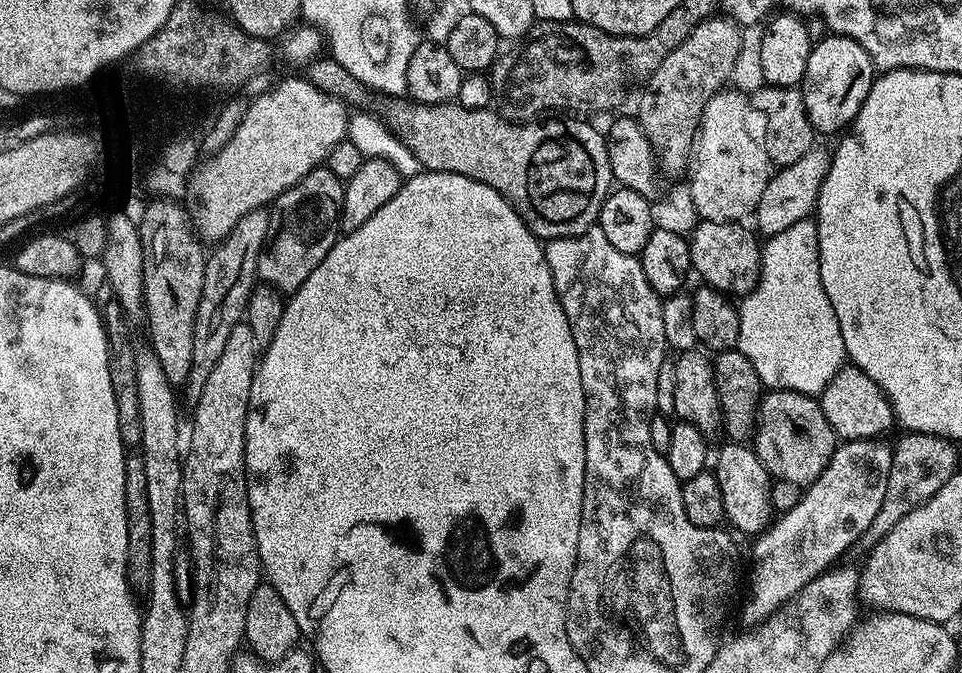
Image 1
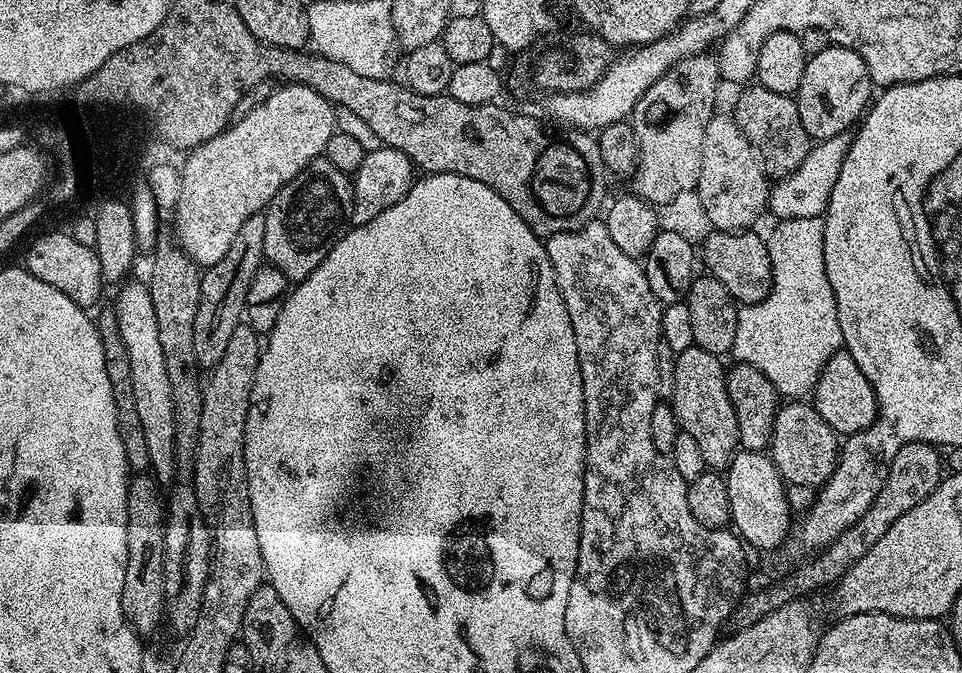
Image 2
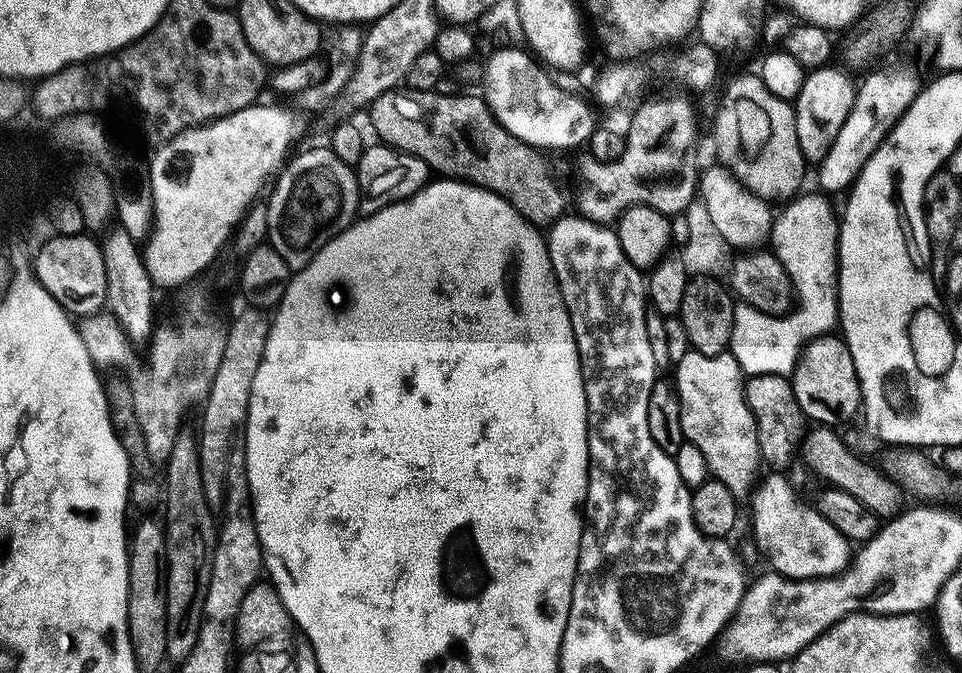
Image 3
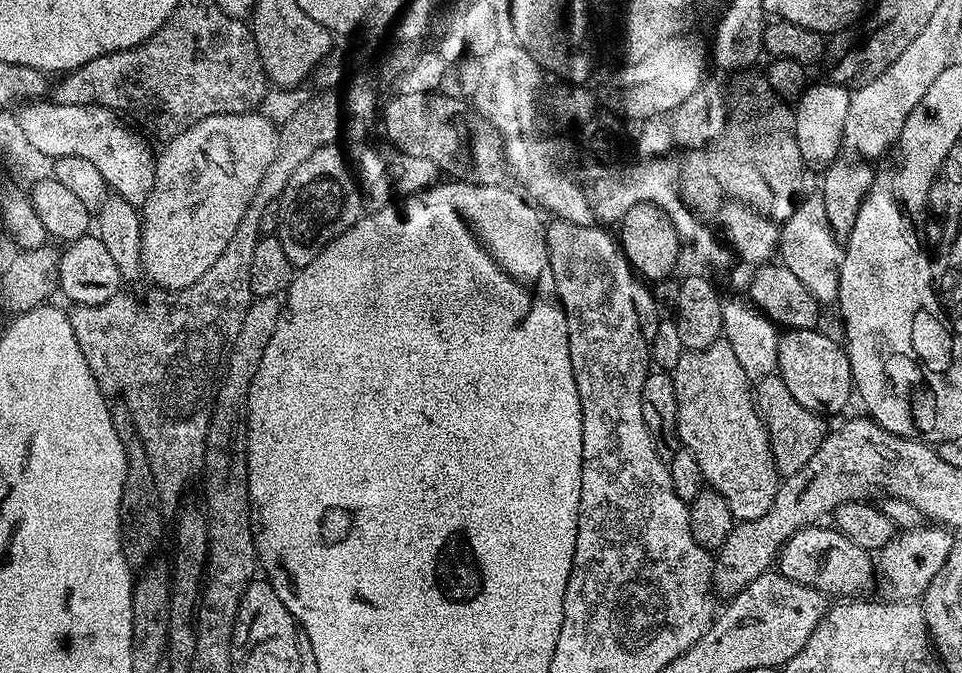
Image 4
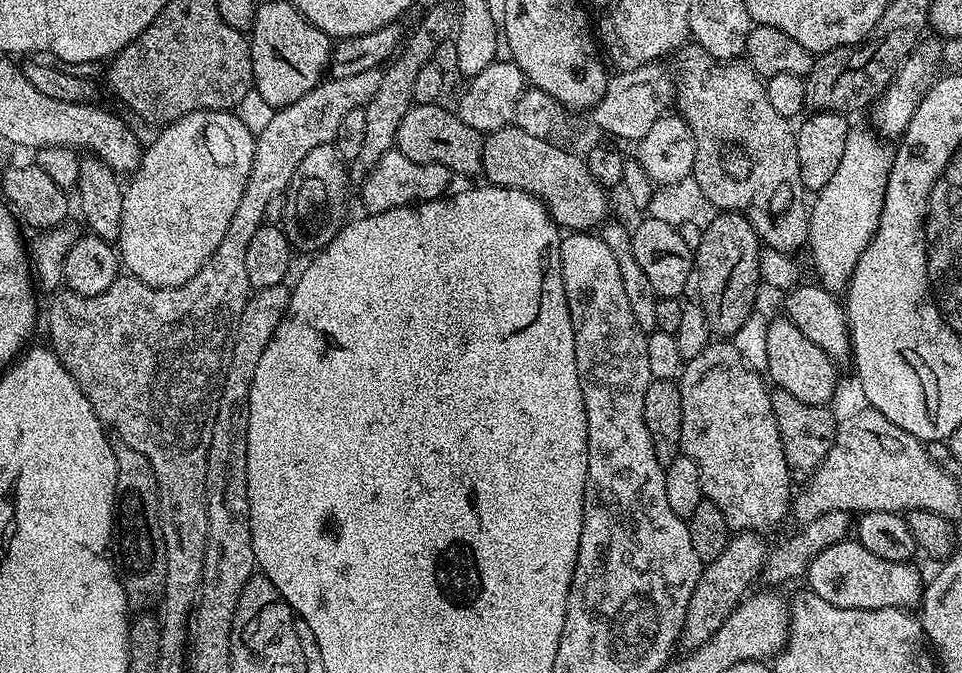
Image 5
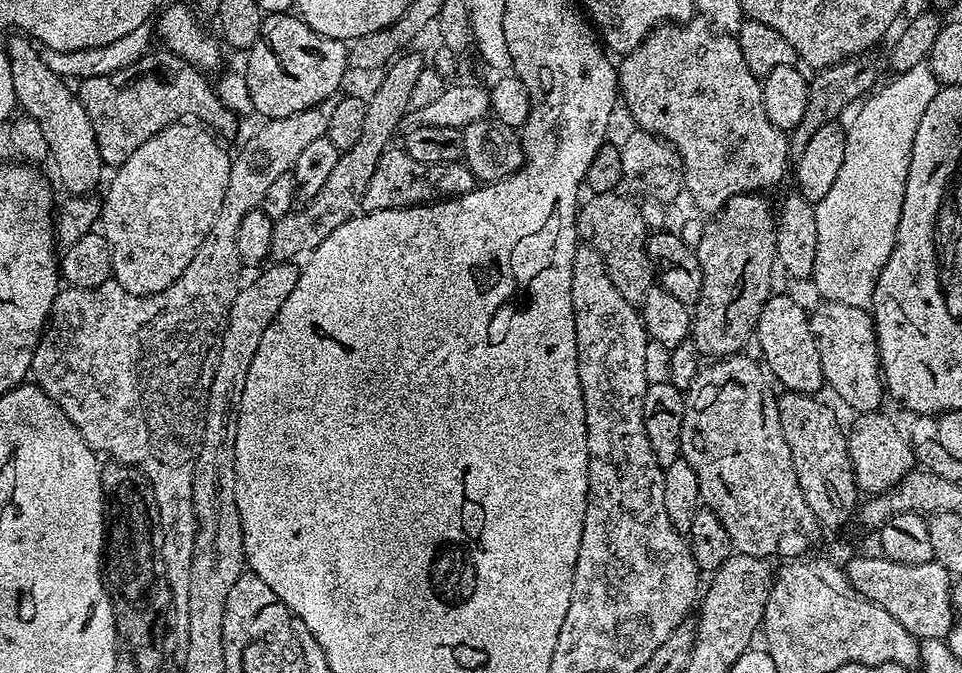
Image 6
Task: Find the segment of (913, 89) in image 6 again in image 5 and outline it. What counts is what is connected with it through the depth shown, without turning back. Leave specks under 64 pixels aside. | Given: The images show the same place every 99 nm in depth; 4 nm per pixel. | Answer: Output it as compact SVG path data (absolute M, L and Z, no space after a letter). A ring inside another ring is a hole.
M849 131L846 150L842 154L842 162L838 162L838 170L834 170L834 178L820 189L815 197L816 204L814 200L810 208L812 258L820 275L819 283L833 294L847 289L858 258L878 230L888 171L892 168L893 149L888 149L879 135L868 132Z

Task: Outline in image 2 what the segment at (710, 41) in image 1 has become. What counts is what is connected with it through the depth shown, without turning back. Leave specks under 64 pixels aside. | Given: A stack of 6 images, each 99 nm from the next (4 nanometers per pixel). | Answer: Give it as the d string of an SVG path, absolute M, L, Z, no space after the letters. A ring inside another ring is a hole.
M701 54L682 58L634 106L630 123L638 138L640 157L631 177L631 191L653 206L695 189L702 170L702 142L716 108L716 91L722 87L717 57Z

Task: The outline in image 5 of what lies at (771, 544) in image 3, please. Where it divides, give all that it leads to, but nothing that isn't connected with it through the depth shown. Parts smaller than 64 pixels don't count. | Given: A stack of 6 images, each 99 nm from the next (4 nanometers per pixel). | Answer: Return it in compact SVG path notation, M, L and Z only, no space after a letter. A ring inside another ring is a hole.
M849 538L822 550L814 562L810 562L806 573L807 587L818 598L839 608L903 608L912 610L921 603L922 581L912 569L911 563L886 562L870 550L866 550L855 539Z

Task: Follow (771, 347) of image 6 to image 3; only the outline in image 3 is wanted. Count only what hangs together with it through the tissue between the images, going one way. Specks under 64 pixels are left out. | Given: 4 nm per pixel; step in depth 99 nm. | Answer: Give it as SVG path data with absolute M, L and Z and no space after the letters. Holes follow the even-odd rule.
M829 334L812 340L801 353L790 379L794 398L798 398L798 406L809 421L820 426L841 426L855 416L857 419L862 408L860 383L848 343L839 335Z

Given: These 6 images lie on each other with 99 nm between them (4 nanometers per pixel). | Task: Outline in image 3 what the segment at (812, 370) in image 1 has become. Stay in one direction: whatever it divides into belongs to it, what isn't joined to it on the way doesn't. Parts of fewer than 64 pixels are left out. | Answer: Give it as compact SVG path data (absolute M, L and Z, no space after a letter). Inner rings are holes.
M805 194L797 195L795 198L787 201L783 205L781 212L775 213L772 222L772 235L770 237L770 250L778 258L778 262L782 262L782 266L788 275L788 281L792 284L794 293L794 307L787 314L771 316L765 312L760 312L756 308L747 306L738 306L734 310L734 330L732 337L728 343L729 349L734 359L738 362L741 372L748 376L757 376L758 374L778 374L779 376L791 377L791 374L796 369L796 364L800 361L800 355L804 348L807 347L812 340L818 339L819 336L827 336L837 327L838 317L840 315L840 278L838 275L838 261L840 258L840 222L838 219L837 209L832 209L832 204L827 195L817 194L818 196L804 196Z

